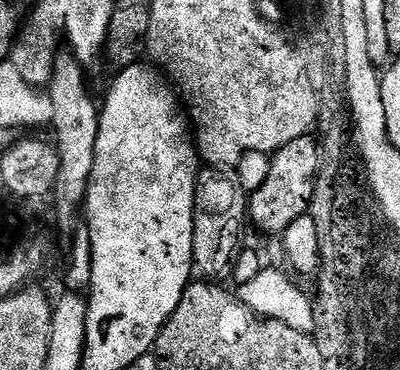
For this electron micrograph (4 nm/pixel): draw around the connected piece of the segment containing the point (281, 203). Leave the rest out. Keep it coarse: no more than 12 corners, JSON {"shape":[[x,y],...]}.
{"shape":[[317,138],[273,152],[248,219],[277,236],[313,197]]}

